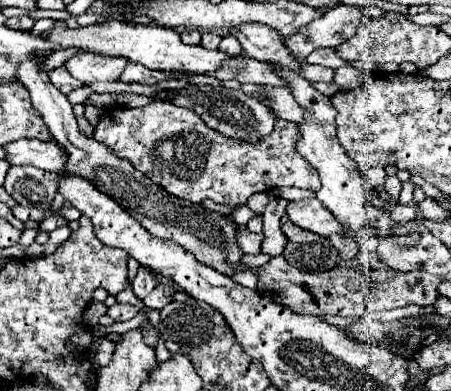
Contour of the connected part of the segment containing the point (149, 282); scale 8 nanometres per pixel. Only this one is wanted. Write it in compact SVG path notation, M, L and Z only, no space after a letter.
M139 266L137 276L133 280L133 292L135 292L135 296L137 298L145 298L155 288L155 278L157 278L155 272L151 272L149 268Z

